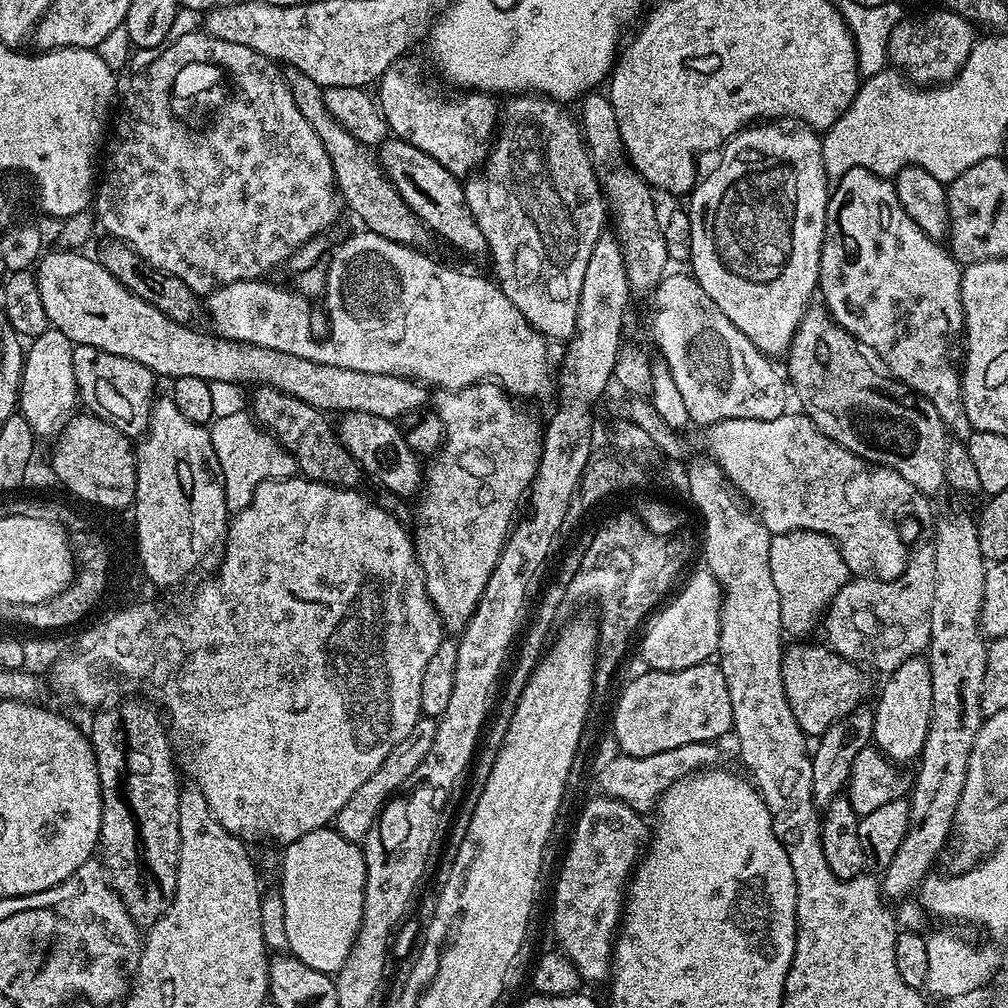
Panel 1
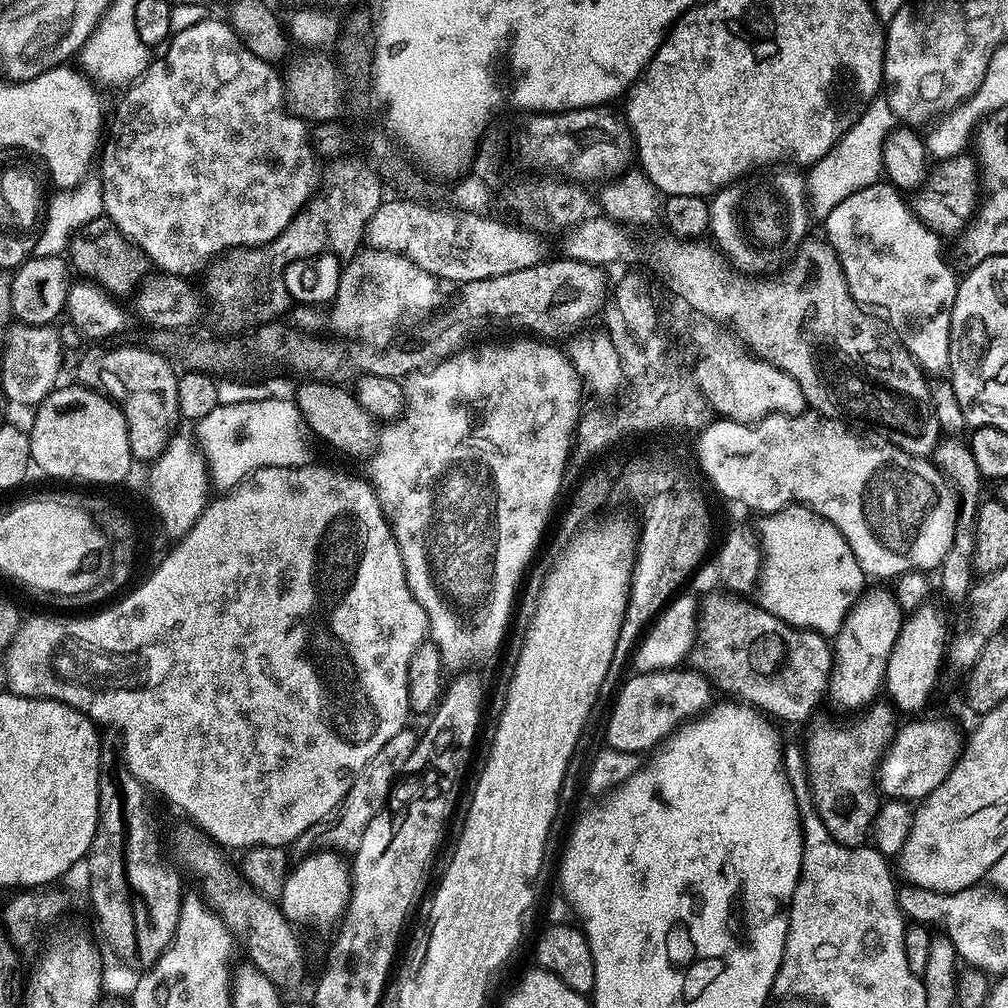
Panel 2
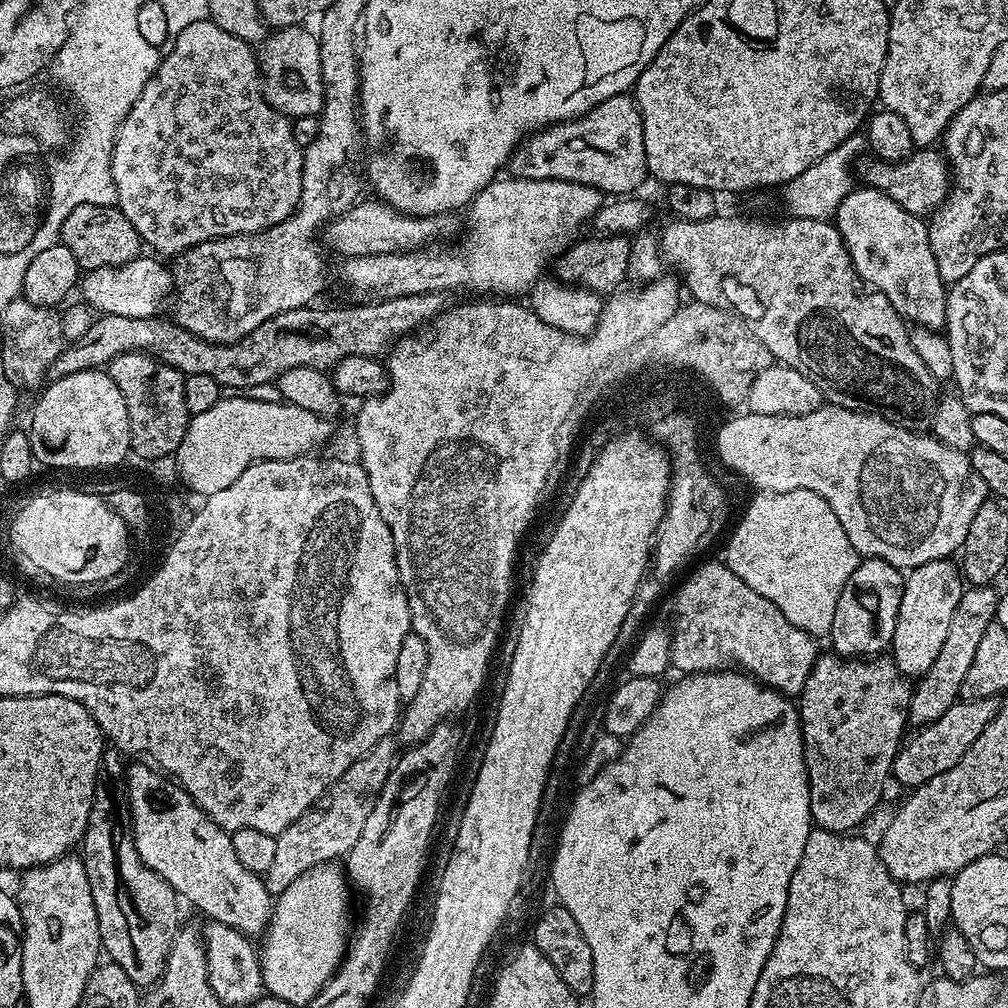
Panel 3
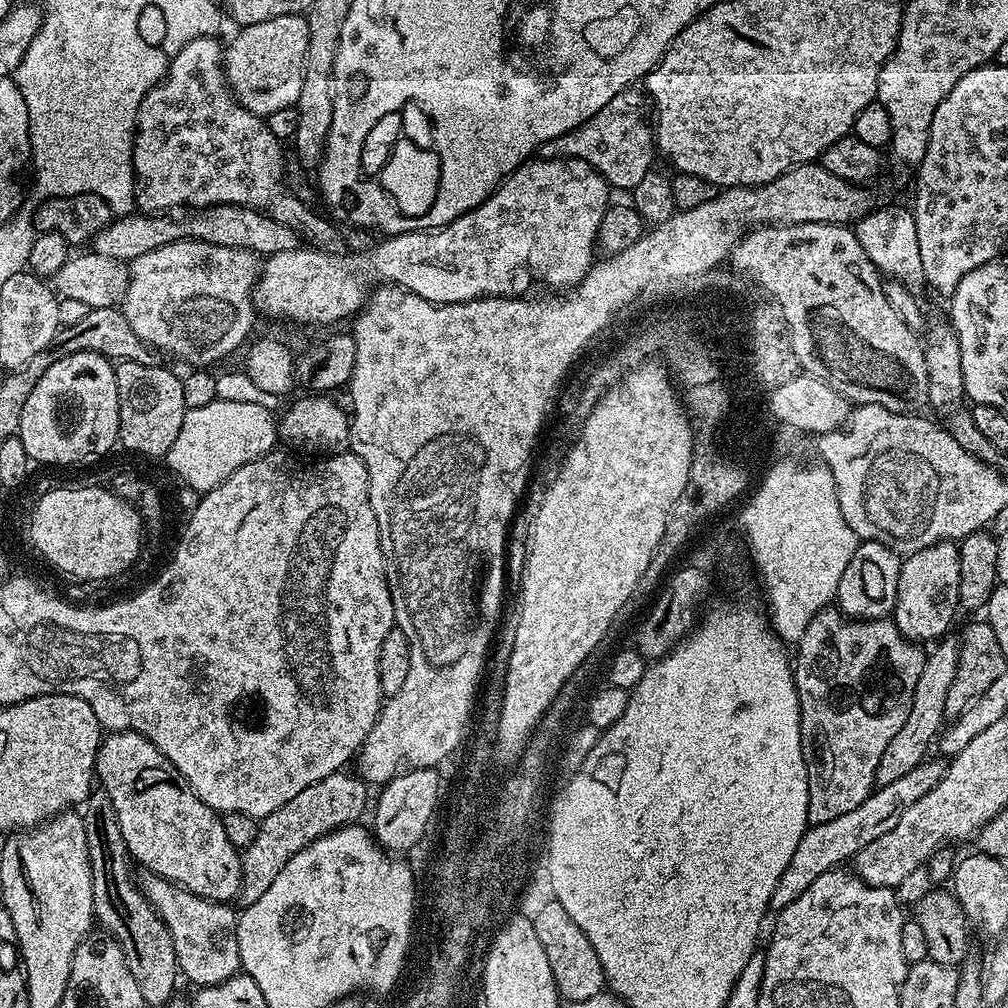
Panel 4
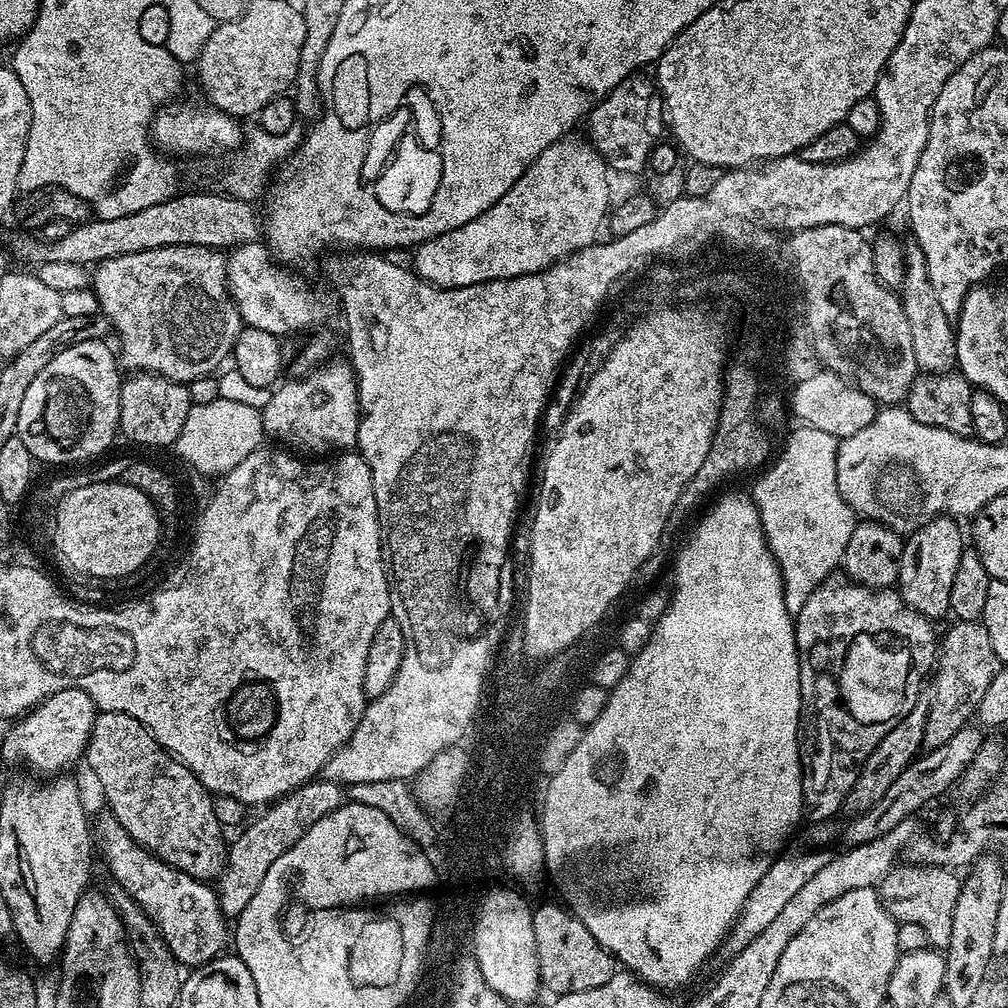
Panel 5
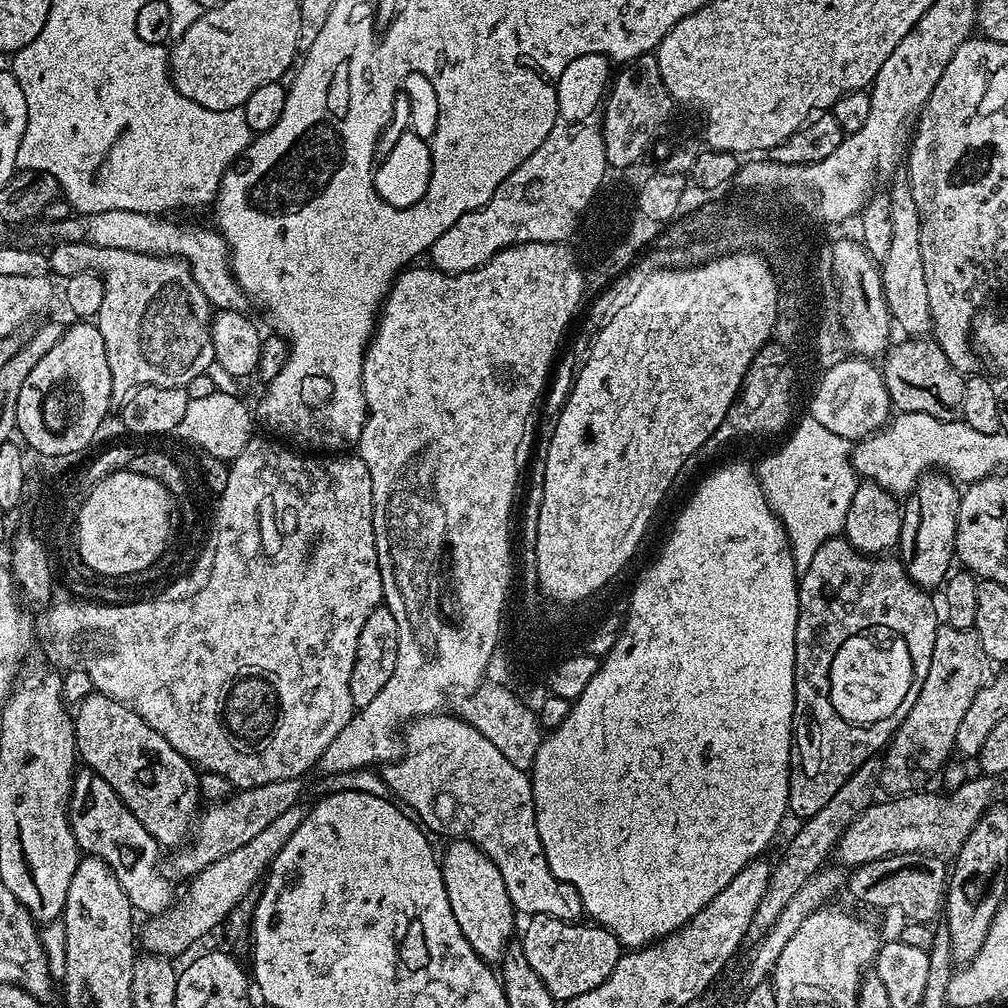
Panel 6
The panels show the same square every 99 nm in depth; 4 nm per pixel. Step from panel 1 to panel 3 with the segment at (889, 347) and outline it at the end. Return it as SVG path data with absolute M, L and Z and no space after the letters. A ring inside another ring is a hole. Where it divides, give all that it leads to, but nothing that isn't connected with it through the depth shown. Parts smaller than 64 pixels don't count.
M856 186L849 196L842 198L834 223L842 234L857 274L869 288L881 292L905 321L922 328L940 330L945 327L948 319L948 288L942 274L938 272L938 262L934 262L934 254L930 250L928 225L921 217L902 210L902 206L894 202L894 198L882 194L877 188Z

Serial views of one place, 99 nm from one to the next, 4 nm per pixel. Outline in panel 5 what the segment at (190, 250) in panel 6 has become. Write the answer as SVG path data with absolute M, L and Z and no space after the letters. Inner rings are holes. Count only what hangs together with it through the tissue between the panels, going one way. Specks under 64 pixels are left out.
M261 241L233 247L226 256L227 286L241 321L250 328L264 330L278 337L290 336L299 328L320 321L325 312L324 303L316 300L309 286L300 278L279 266Z

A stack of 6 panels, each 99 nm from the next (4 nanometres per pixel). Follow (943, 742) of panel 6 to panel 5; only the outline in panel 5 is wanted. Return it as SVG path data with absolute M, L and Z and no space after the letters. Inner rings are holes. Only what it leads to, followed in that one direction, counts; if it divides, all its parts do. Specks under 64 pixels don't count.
M956 620L942 632L938 640L934 679L931 681L932 700L928 704L924 731L925 749L937 748L942 746L942 742L950 742L950 738L954 738L954 734L958 734L958 730L965 728L975 717L976 708L982 702L982 694L986 694L986 686L994 682L997 667L994 646L990 646L990 634L986 634L983 623Z

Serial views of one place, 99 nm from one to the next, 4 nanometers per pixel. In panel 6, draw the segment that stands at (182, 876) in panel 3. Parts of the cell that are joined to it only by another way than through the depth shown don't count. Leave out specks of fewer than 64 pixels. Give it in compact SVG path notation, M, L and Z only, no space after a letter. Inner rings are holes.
M95 690L75 705L74 727L79 759L83 763L85 760L100 775L97 777L111 786L157 844L183 845L188 823L198 812L196 803L202 800L198 772L190 761L134 710Z

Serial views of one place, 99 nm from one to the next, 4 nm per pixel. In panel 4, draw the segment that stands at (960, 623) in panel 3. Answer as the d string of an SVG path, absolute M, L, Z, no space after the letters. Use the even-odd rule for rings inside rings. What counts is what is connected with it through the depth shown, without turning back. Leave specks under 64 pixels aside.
M949 634L943 637L933 648L936 649L933 652L929 651L925 655L922 674L918 674L918 686L914 686L914 698L910 702L910 710L906 714L906 722L902 722L902 730L898 730L898 734L894 734L894 738L890 738L890 742L882 754L882 759L878 762L878 770L876 771L877 785L894 782L897 778L910 774L910 770L914 770L914 766L923 764L929 755L928 747L931 744L933 747L934 741L941 735L942 729L945 727L946 694L950 694L950 685L954 682L954 670L958 670L960 641L955 635Z

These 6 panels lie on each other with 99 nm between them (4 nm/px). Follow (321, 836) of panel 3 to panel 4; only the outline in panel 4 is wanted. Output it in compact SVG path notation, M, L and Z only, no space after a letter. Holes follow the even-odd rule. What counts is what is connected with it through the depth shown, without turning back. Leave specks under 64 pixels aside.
M341 770L322 778L322 782L314 782L314 786L306 786L306 790L286 802L286 806L259 821L257 836L242 852L239 903L247 906L258 902L258 898L266 894L270 882L278 878L282 868L310 842L328 832L355 825L364 807L367 804L369 807L368 791L369 785L359 775L351 776L348 770Z

